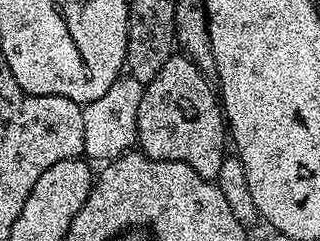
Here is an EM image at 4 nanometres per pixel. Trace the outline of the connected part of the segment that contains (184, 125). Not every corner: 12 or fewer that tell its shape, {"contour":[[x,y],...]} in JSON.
{"contour":[[176,54],[143,89],[138,147],[215,180],[229,129],[208,77]]}

